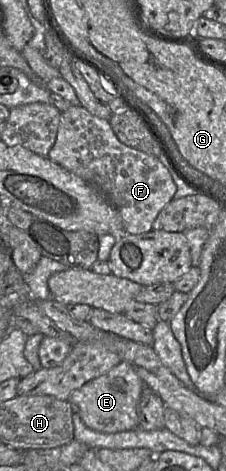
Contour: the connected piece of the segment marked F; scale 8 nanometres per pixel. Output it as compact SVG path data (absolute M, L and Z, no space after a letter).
M72 105L61 113L56 141L48 157L94 186L119 212L127 234L142 234L151 231L158 214L174 198L177 191L169 170L158 158L120 142L109 120L92 115L81 105Z

